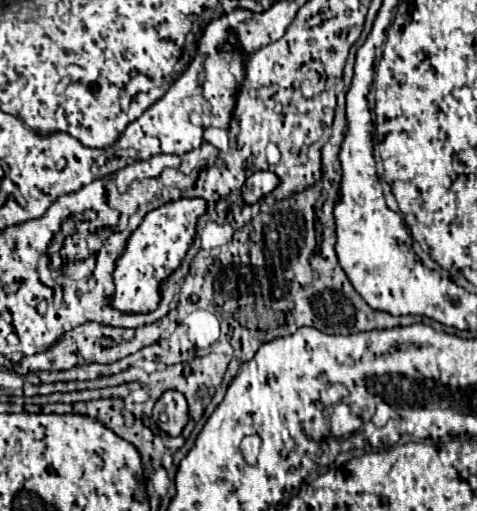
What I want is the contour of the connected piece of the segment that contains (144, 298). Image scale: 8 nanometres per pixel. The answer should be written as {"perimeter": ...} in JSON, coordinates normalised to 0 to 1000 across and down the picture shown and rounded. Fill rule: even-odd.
{"perimeter":[[[377,386],[352,393],[298,429],[289,448],[268,464],[260,495],[243,507],[235,530],[243,573],[235,581],[235,605],[252,613],[314,613],[335,593],[335,558],[377,523],[390,491],[411,460],[411,432],[432,417],[436,401],[423,386]]]}

